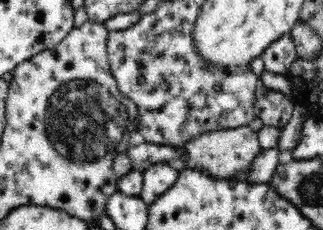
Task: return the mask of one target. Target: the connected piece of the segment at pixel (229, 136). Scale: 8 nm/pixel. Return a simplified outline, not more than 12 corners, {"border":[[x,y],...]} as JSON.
{"border":[[248,126],[178,148],[180,171],[241,181],[263,152]]}

